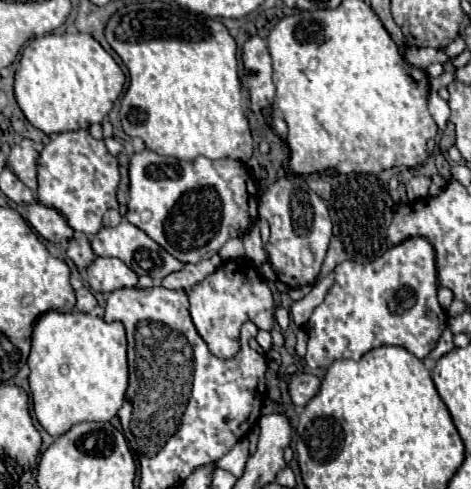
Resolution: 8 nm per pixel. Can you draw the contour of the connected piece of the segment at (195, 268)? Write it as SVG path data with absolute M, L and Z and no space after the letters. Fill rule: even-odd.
M215 254L211 259L201 261L201 263L195 263L195 265L187 263L181 271L171 273L169 277L165 277L161 281L161 285L167 287L167 289L175 289L175 291L179 291L179 289L191 289L195 283L199 283L207 275L211 275L221 263L218 254Z

